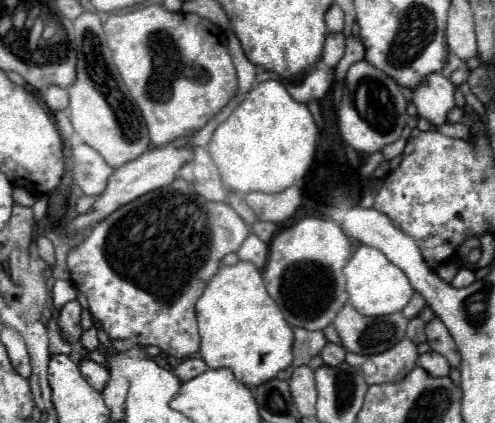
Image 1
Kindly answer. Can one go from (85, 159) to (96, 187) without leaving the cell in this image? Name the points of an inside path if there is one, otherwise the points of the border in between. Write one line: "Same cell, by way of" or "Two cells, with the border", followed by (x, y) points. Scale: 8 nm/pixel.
Same cell, by way of (98, 160)

